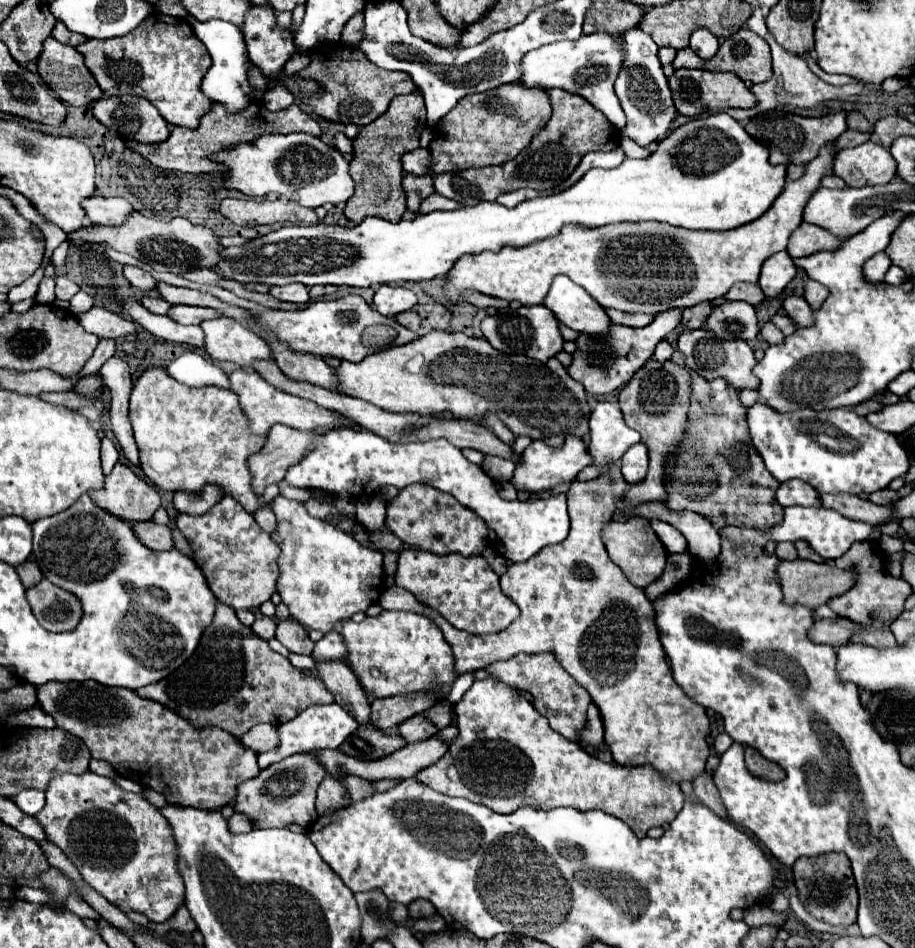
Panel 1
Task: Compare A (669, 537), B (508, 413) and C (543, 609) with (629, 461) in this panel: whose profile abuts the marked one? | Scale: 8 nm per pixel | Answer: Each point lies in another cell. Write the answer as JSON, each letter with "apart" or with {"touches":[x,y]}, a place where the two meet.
{"A":"apart","B":"apart","C":{"touches":[622,475]}}

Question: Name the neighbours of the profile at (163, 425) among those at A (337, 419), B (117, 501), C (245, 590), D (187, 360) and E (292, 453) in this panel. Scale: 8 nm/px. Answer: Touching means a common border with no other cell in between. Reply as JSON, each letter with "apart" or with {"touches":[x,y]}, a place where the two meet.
{"A":{"touches":[245,414]},"B":{"touches":[150,482]},"C":{"touches":[239,503]},"D":{"touches":[190,385]},"E":{"touches":[249,470]}}

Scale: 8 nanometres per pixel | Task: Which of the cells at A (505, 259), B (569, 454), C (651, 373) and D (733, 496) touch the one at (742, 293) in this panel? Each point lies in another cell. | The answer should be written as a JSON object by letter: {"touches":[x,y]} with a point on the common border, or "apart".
{"A":{"touches":[740,281]},"B":"apart","C":"apart","D":"apart"}

